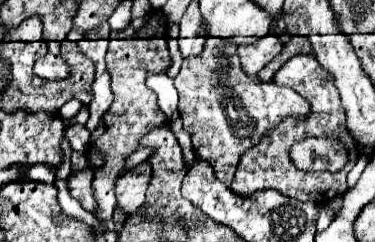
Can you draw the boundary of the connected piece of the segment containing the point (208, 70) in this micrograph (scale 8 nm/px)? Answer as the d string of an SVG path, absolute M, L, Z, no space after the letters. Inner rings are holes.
M207 36L201 56L183 60L175 88L179 92L177 110L183 120L183 130L189 132L197 158L211 164L217 180L223 184L231 184L239 156L253 148L267 130L275 128L285 116L301 118L309 114L309 102L305 98L297 96L291 88L247 76L237 56L237 44L213 36ZM217 82L225 82L227 86L219 86Z

